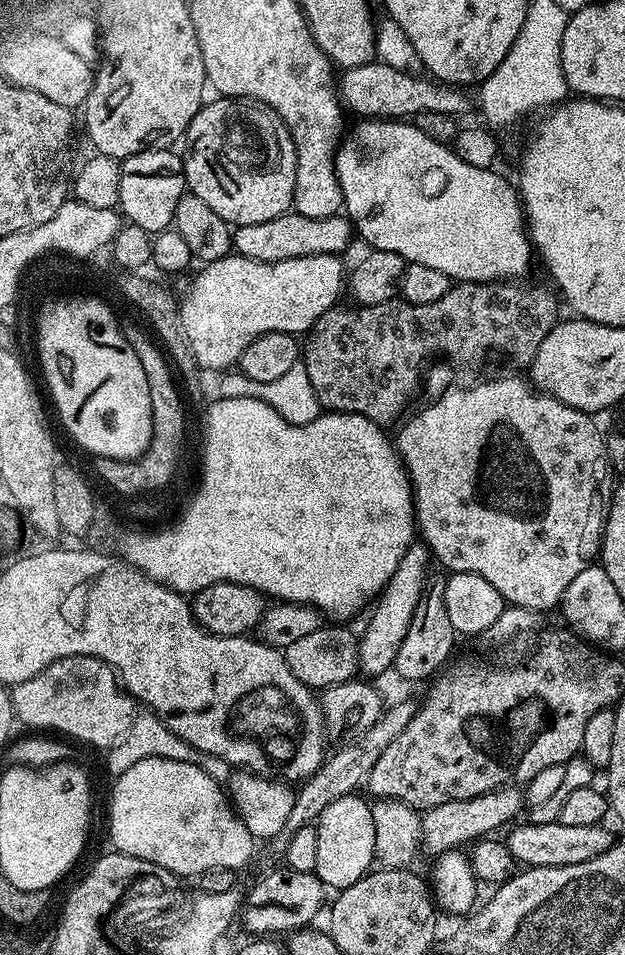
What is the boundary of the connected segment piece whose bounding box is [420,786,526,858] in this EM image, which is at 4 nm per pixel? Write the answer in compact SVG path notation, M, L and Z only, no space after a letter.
M519 787L498 788L495 792L487 792L474 798L442 802L442 806L427 809L420 817L422 826L422 848L425 853L433 852L433 857L439 857L446 852L461 849L473 842L487 837L495 828L503 824L511 825L516 815L523 813L526 808L525 793Z

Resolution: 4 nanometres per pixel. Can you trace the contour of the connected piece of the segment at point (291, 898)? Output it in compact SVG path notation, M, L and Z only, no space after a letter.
M284 866L281 867L281 872L272 872L269 874L269 876L264 876L261 878L260 881L257 882L256 885L253 886L252 889L249 890L249 892L246 892L246 899L243 901L242 904L242 920L244 916L244 928L248 932L248 934L255 934L257 937L264 938L267 937L269 934L276 934L272 932L284 932L283 934L291 934L297 930L304 930L309 927L308 924L311 922L312 919L315 918L316 915L320 912L320 907L324 904L324 895L326 895L326 889L324 886L324 883L319 880L319 878L316 877L315 872L299 872L298 870L294 870L293 868Z

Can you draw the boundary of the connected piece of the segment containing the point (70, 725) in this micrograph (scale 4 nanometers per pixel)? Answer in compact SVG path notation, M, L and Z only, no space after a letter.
M93 656L62 658L46 666L42 674L34 674L34 678L15 685L10 695L12 711L19 723L21 720L29 724L32 730L53 728L53 733L63 734L76 742L81 740L84 744L93 744L101 750L111 748L128 733L132 718L138 712L132 697L116 679L113 668Z

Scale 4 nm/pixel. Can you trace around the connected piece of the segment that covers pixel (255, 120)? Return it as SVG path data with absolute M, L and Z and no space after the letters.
M212 99L194 114L186 133L188 153L182 159L191 195L202 198L230 226L270 222L284 215L296 194L296 144L288 127L273 108L257 101Z

